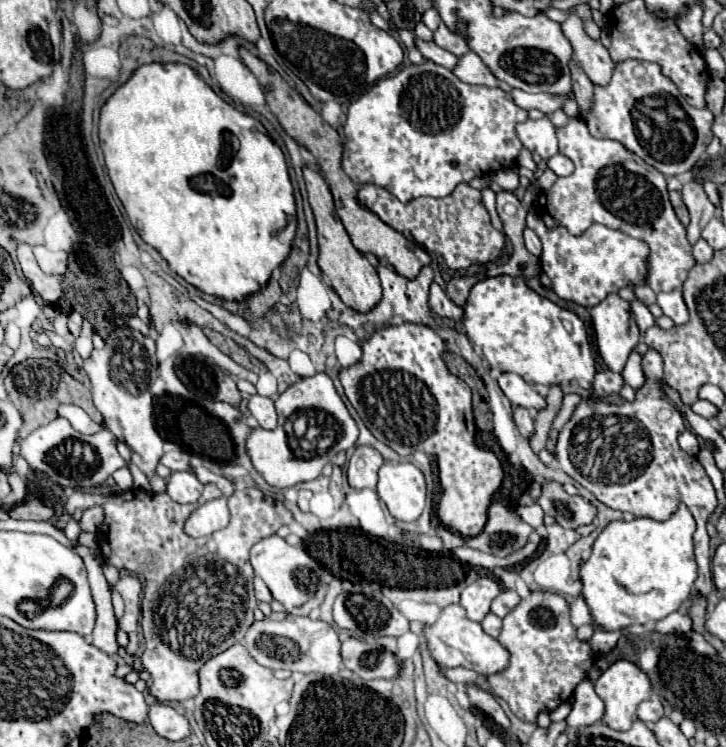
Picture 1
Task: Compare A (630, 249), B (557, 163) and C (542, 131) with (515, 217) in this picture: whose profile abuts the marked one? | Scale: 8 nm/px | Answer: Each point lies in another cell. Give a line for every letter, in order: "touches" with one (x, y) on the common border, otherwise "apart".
A: touches (526, 218)
B: apart
C: apart

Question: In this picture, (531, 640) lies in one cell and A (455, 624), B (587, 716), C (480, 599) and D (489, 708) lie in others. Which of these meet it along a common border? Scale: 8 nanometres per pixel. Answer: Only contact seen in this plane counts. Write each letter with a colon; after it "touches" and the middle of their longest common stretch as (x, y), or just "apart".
A: touches (508, 658)
B: touches (578, 683)
C: apart
D: touches (492, 694)

